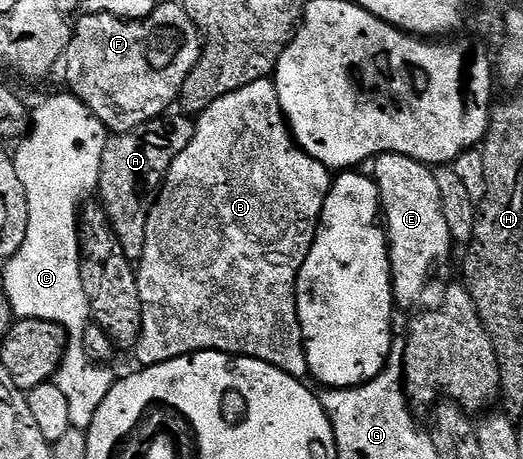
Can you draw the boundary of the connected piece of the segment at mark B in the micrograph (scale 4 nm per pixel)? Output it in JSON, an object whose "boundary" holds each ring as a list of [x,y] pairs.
{"boundary":[[[274,79],[249,82],[249,86],[241,86],[241,90],[225,94],[225,98],[217,98],[217,102],[198,113],[193,142],[189,142],[189,146],[185,146],[185,150],[181,150],[181,154],[173,158],[173,166],[169,166],[159,196],[151,207],[149,222],[145,226],[145,254],[137,261],[141,294],[141,334],[135,343],[133,355],[140,360],[138,363],[142,367],[152,368],[154,364],[191,356],[194,352],[227,352],[231,356],[248,356],[261,362],[269,362],[269,366],[277,366],[277,370],[285,370],[285,374],[290,376],[306,377],[307,355],[303,350],[303,331],[299,326],[295,287],[301,266],[315,241],[332,179],[332,173],[324,164],[317,162],[317,158],[296,145],[291,127],[283,117]]]}

